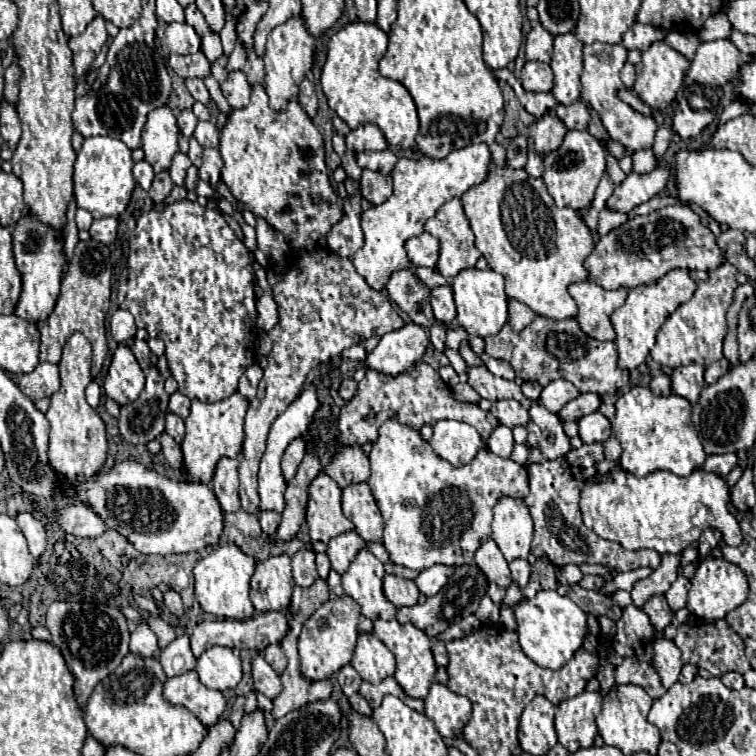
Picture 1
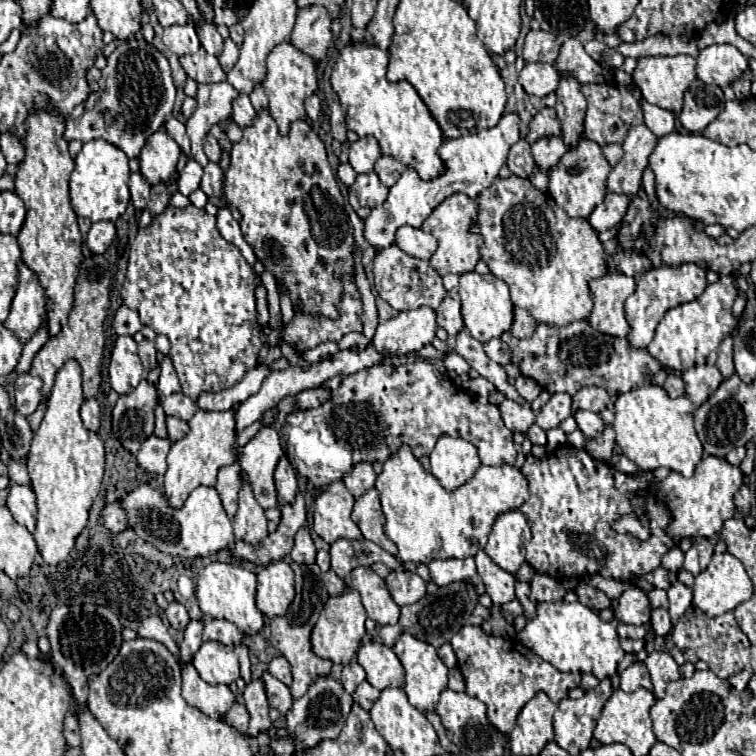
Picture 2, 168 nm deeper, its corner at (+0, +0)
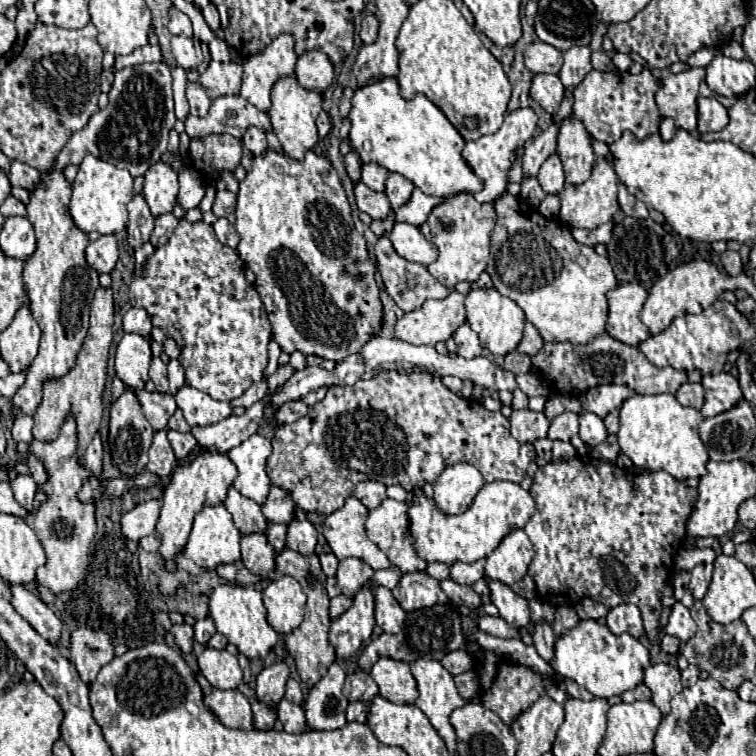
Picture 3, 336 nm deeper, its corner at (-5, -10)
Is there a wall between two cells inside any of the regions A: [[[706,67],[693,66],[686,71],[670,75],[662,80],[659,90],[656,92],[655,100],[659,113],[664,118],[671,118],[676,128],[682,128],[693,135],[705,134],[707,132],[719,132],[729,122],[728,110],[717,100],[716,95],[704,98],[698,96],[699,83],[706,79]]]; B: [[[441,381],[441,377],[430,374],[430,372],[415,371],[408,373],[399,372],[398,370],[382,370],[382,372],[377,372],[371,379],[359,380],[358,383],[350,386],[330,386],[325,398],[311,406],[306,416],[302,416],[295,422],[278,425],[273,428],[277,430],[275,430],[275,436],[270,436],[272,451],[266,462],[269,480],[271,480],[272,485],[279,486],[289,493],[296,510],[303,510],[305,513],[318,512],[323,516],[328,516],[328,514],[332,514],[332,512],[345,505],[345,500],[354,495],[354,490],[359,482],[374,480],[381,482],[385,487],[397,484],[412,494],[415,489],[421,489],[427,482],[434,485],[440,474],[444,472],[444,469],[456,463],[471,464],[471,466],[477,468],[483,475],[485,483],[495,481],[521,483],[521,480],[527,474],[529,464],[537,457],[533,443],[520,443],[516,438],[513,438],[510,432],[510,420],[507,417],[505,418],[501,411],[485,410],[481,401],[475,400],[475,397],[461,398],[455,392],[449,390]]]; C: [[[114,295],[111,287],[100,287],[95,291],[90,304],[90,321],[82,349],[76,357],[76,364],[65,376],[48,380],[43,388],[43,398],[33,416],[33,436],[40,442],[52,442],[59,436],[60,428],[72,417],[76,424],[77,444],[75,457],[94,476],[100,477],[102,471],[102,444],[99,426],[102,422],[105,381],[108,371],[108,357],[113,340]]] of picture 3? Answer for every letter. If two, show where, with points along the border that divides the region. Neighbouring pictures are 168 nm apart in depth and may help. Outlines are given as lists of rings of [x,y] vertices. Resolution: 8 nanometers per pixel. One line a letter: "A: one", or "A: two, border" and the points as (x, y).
A: two, border (698, 96), (695, 100), (697, 106), (696, 130), (698, 134)
B: one
C: two, border (98, 433), (86, 446), (83, 456), (84, 464)

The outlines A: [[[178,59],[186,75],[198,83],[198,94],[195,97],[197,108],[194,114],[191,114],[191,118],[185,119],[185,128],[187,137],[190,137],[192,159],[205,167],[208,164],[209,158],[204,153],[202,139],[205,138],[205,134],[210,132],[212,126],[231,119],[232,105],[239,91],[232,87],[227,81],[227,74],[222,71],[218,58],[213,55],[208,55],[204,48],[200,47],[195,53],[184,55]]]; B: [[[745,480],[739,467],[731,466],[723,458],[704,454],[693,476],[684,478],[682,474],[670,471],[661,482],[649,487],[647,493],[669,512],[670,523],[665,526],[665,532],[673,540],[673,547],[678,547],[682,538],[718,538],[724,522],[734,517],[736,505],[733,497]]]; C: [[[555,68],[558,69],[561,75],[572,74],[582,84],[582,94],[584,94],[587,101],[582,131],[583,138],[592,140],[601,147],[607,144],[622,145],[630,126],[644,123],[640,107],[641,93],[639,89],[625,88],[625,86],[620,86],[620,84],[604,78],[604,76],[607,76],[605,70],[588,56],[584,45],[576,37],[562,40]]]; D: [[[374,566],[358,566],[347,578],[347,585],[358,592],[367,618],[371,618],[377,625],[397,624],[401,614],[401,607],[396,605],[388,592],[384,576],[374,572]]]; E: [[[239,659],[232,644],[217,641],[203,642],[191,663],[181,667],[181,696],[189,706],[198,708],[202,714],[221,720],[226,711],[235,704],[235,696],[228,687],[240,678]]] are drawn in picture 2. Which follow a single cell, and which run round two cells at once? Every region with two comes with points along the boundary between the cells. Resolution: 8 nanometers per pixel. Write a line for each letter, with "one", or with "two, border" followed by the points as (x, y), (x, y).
A: two, border (226, 81), (201, 82), (198, 84)
B: one
C: two, border (609, 81), (595, 83), (582, 84)
D: one
E: two, border (191, 662), (197, 673), (208, 683), (227, 685)

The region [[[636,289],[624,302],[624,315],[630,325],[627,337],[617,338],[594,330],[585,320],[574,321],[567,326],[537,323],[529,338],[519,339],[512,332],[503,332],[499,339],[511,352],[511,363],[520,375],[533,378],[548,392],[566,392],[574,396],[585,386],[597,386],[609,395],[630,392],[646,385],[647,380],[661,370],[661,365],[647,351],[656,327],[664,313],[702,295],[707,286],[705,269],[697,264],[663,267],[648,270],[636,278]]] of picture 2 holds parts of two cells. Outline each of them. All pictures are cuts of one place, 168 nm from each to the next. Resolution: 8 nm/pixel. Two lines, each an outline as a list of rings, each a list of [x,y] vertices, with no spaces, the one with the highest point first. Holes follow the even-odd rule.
[[[682,264],[678,267],[663,267],[648,270],[636,278],[636,289],[624,302],[624,315],[630,325],[627,340],[633,350],[645,350],[652,342],[656,327],[664,313],[702,295],[707,286],[705,269],[697,264]]]
[[[585,320],[574,321],[567,326],[537,323],[529,338],[519,339],[512,332],[503,332],[499,339],[511,352],[511,363],[520,375],[533,378],[548,392],[566,392],[574,396],[585,386],[597,386],[609,395],[630,392],[646,385],[647,380],[661,370],[661,365],[647,349],[633,350],[627,337],[617,338],[594,330]]]

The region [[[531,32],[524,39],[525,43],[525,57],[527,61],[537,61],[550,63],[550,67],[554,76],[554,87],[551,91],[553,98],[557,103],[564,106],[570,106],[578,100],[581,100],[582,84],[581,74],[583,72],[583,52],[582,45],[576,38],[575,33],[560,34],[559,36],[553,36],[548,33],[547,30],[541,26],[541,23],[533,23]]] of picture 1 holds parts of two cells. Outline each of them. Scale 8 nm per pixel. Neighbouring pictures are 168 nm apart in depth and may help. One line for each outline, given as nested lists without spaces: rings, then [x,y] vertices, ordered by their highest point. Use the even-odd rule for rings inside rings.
[[[533,23],[531,32],[524,39],[525,57],[527,61],[549,63],[553,55],[553,37],[541,26],[541,23]]]
[[[575,33],[553,36],[553,55],[549,62],[554,76],[551,94],[557,103],[564,106],[581,100],[582,45]]]

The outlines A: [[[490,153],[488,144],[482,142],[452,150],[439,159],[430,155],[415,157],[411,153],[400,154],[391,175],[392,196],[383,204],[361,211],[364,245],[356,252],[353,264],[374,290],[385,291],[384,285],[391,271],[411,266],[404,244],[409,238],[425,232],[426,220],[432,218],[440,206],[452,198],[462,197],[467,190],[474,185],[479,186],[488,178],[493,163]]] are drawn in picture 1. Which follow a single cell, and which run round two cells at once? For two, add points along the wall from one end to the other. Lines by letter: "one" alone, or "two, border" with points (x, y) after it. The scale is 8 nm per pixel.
A: one

